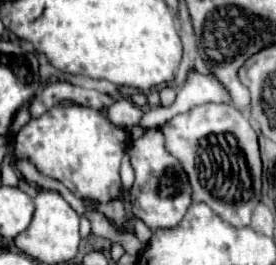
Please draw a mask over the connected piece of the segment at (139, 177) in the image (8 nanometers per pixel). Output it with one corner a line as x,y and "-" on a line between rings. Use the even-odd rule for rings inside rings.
147,129
139,139
131,141
129,155
135,169
135,183
131,187
133,215
141,219
149,229
175,229
175,225
183,221
193,199
185,169
179,165
179,159
171,157
171,153
165,149
163,131

